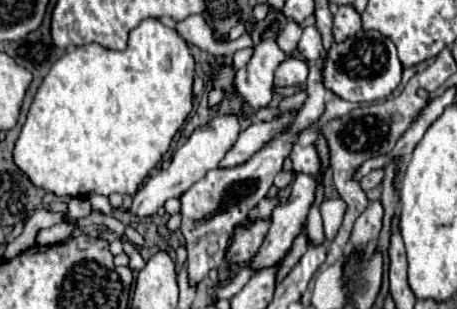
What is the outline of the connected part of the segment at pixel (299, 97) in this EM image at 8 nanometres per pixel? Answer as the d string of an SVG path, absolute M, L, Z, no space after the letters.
M301 90L301 92L293 94L293 96L287 96L287 98L281 100L279 110L281 110L281 112L287 112L287 110L299 110L305 98L307 98L307 92L305 92L305 90Z

